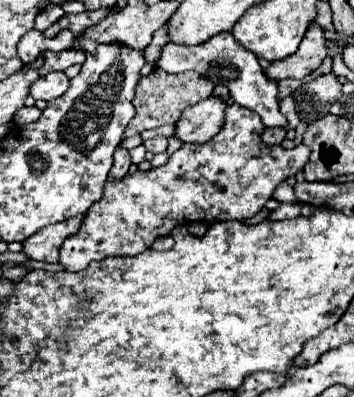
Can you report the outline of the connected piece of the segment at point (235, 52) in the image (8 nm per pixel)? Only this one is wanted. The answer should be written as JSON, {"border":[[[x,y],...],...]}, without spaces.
{"border":[[[217,33],[215,37],[211,37],[209,41],[205,41],[203,45],[195,45],[195,47],[187,47],[187,45],[175,45],[175,43],[167,43],[165,47],[161,47],[161,57],[155,63],[159,69],[167,71],[167,73],[179,73],[179,71],[197,71],[199,75],[209,77],[215,85],[225,85],[229,89],[229,95],[235,103],[239,103],[241,107],[247,107],[251,111],[255,111],[265,127],[285,127],[287,121],[285,117],[279,113],[279,89],[277,83],[271,81],[265,71],[261,69],[257,57],[239,47],[233,39],[231,33]]]}

